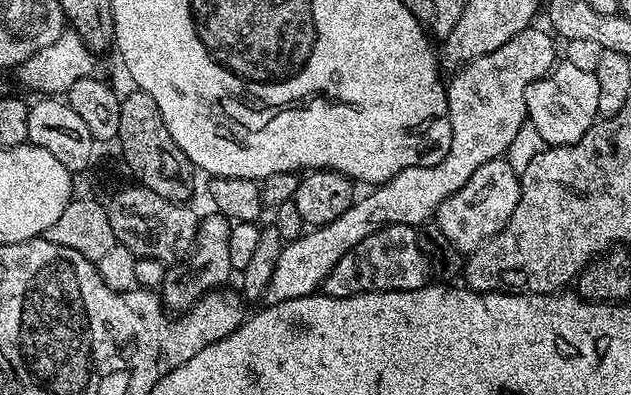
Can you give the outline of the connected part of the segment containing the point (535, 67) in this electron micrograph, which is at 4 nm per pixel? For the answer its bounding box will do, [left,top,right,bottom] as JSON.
[266,25,558,302]

